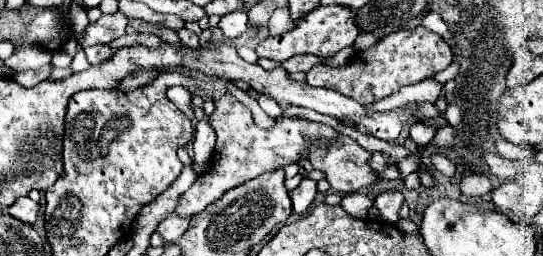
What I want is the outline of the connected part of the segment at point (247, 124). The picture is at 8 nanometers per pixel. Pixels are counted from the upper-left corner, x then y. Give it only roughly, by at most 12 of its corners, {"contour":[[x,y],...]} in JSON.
{"contour":[[235,96],[215,100],[211,166],[181,194],[199,214],[227,190],[297,164],[321,122],[279,116],[261,130]]}

